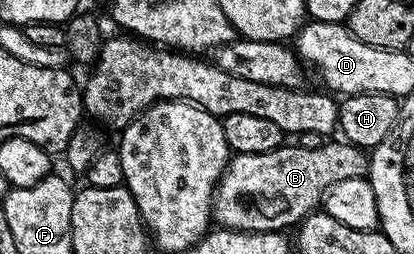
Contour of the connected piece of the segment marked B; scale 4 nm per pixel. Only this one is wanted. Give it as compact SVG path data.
M326 140L323 146L289 146L283 144L276 147L272 152L264 152L263 154L234 154L230 159L230 163L226 166L225 172L222 173L222 179L218 181L218 188L214 192L214 213L212 215L213 221L219 227L228 230L247 230L255 234L256 232L268 232L273 230L275 232L286 232L291 228L297 227L303 218L315 213L319 209L320 203L323 201L324 195L330 187L340 184L340 180L352 180L353 178L365 178L368 174L368 154L363 147L351 146L345 140L337 140L338 142L330 142L334 140Z

